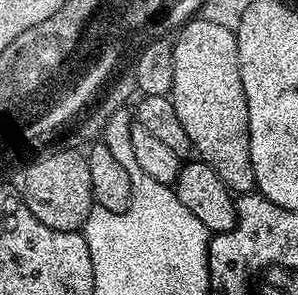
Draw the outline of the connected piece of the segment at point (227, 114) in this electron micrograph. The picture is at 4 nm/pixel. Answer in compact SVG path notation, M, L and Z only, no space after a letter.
M196 16L192 18L187 25L183 27L175 36L176 46L172 50L172 88L170 97L174 108L177 110L177 118L182 122L189 140L192 141L192 149L210 168L214 168L214 172L218 172L220 179L228 185L228 189L237 195L251 194L256 190L256 177L254 176L254 168L250 160L250 132L248 131L248 105L246 104L246 96L242 88L242 72L240 71L240 61L238 60L238 44L236 43L235 33L231 29L228 30L223 21L213 20L211 17Z

